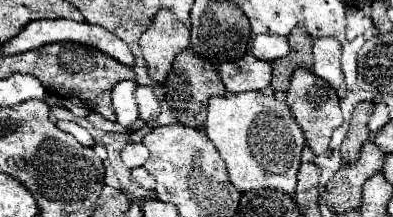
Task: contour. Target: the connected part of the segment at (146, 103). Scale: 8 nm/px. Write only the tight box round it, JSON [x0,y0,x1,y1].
[135,86,161,122]

